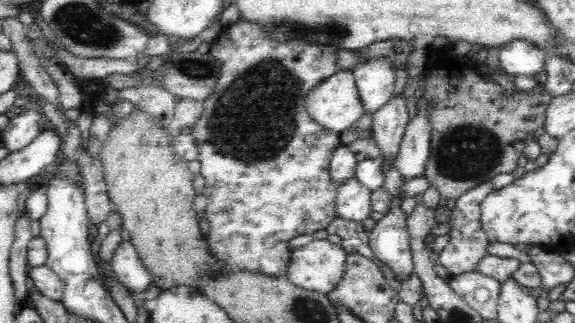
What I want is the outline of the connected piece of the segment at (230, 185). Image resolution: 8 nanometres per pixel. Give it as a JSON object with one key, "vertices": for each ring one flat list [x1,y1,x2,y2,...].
{"vertices":[[239,19,228,28,223,28,211,44,209,54,219,62,220,76,215,84,214,90,206,98,203,104,202,118,192,126,192,138,195,138,195,146,198,149,197,160,201,162,201,175,205,180,203,195,207,198,205,207,205,218,210,224,209,232,206,234,206,241,209,242,209,249,218,256,220,262,238,266,240,270,266,274,266,276,285,276,289,266,291,251,288,242,294,236,300,234,313,234,316,230,324,230,337,217,336,197,337,184,329,173,329,162,334,150,342,143,339,134,319,126,308,114,305,107,305,96,320,81,336,73,336,56,334,47,321,45,308,45,302,41,278,42,268,37,260,27,250,22,242,22]]}

